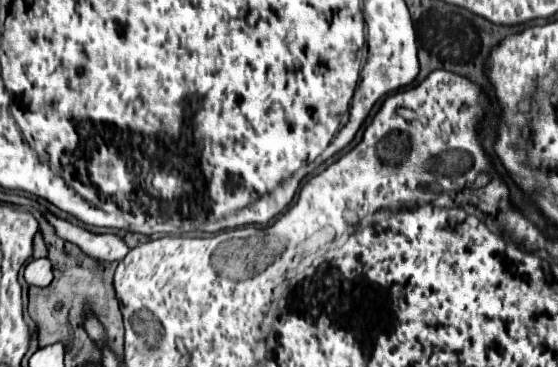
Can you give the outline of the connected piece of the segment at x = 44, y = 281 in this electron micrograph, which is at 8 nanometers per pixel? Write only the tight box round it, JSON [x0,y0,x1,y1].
[24,259,52,287]

